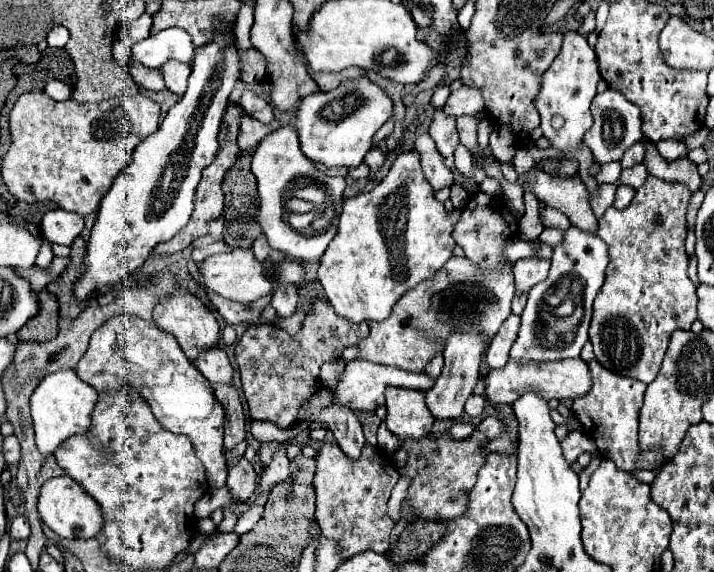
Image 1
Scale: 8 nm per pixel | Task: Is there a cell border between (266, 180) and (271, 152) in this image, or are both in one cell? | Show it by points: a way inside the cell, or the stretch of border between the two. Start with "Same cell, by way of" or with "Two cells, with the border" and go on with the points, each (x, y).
Same cell, by way of (269, 166)

